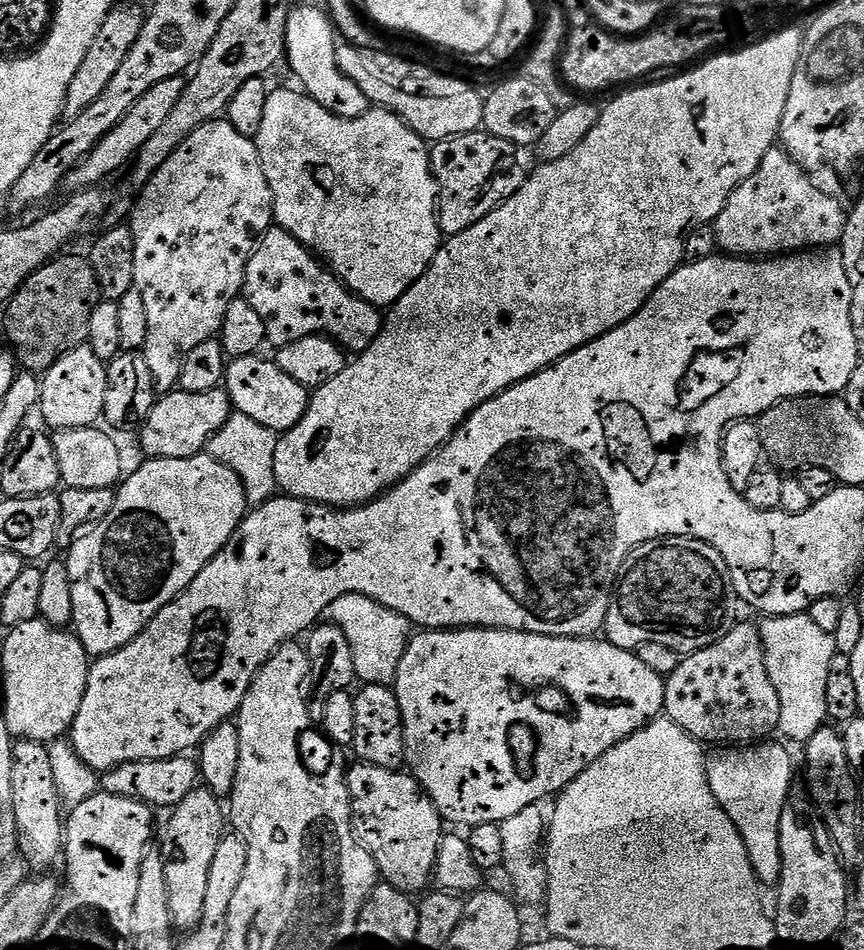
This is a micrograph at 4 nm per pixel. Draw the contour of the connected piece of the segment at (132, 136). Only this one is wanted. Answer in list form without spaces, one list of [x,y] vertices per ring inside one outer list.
[[[178,75],[174,78],[166,78],[166,82],[158,82],[158,86],[150,86],[150,90],[146,90],[146,94],[142,94],[142,98],[134,102],[126,118],[122,118],[122,122],[118,122],[118,126],[114,126],[114,130],[110,130],[110,134],[106,134],[106,138],[102,138],[98,146],[94,146],[94,150],[90,150],[90,154],[78,167],[70,170],[66,181],[67,187],[70,186],[69,189],[72,190],[91,188],[99,185],[101,183],[99,180],[114,175],[119,168],[127,169],[135,161],[142,146],[146,146],[152,135],[165,124],[167,116],[177,105],[178,98],[182,98],[185,83],[185,77]]]

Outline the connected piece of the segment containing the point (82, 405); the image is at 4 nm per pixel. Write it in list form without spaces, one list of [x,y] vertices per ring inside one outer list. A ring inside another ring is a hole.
[[[86,342],[71,348],[43,373],[38,416],[49,429],[90,428],[101,423],[106,406],[108,365]]]

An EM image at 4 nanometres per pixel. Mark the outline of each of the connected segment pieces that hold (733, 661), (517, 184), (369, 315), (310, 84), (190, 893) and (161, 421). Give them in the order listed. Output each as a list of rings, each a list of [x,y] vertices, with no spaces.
[[[742,622],[738,626],[734,626],[734,630],[730,630],[730,634],[726,634],[726,638],[718,638],[718,642],[714,642],[714,646],[706,646],[702,650],[693,652],[690,656],[681,659],[678,670],[674,670],[674,674],[667,676],[664,682],[664,712],[667,719],[673,720],[678,726],[682,726],[682,730],[686,730],[696,740],[699,740],[704,746],[739,746],[742,744],[750,744],[753,742],[763,741],[773,731],[774,733],[780,726],[780,699],[778,698],[778,690],[774,690],[774,682],[770,682],[770,674],[766,670],[766,654],[764,653],[764,643],[762,642],[762,634],[759,627],[754,623]]]
[[[483,130],[437,140],[431,145],[432,173],[436,176],[438,189],[440,231],[445,237],[462,234],[462,230],[470,230],[474,222],[482,222],[486,214],[490,214],[498,205],[505,204],[528,181],[529,169],[524,168],[524,152],[521,145],[506,142],[506,138],[498,138]]]
[[[279,226],[269,228],[260,237],[244,275],[243,295],[247,297],[250,306],[262,314],[262,322],[266,322],[268,331],[267,343],[276,344],[277,349],[285,348],[290,342],[298,342],[298,338],[323,334],[331,336],[349,353],[359,354],[366,351],[380,333],[381,309],[351,292],[335,272],[325,267],[309,249]]]
[[[297,3],[288,16],[284,51],[286,64],[292,67],[294,75],[300,79],[299,87],[318,106],[330,110],[338,118],[362,118],[362,114],[373,111],[374,105],[358,90],[358,82],[346,78],[336,61],[338,33],[332,17],[323,7]]]
[[[198,786],[171,809],[168,829],[164,832],[164,869],[170,890],[170,914],[177,929],[191,930],[200,923],[206,906],[206,886],[210,886],[210,866],[218,854],[218,842],[225,836],[226,812],[220,809],[221,797],[207,786]]]
[[[223,387],[206,390],[202,394],[165,391],[138,429],[140,448],[145,457],[158,460],[199,456],[209,447],[211,439],[226,426],[233,413],[232,400]]]

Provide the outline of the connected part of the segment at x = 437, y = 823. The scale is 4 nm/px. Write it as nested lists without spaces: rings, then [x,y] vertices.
[[[356,762],[347,769],[346,779],[356,835],[376,860],[379,875],[403,892],[423,893],[433,883],[440,844],[446,835],[446,821],[435,802],[415,776],[404,770]]]

